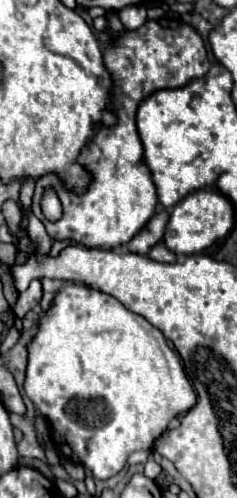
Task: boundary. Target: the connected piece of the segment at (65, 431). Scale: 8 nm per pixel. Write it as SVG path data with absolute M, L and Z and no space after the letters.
M67 283L53 307L43 315L39 333L29 343L29 365L25 393L35 409L49 421L53 445L73 463L85 465L95 479L117 475L127 457L139 449L151 449L153 441L179 413L187 413L197 397L183 371L181 359L169 347L165 335L141 315L125 309L115 297L87 289L81 283Z

